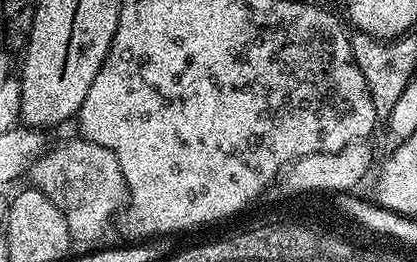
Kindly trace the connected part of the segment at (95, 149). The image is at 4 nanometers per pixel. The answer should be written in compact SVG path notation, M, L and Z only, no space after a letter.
M85 139L66 141L63 145L47 148L46 152L34 162L29 171L29 180L32 179L33 188L40 190L68 219L68 231L75 242L94 241L119 216L120 210L128 200L126 180L120 171L120 163L116 163L116 155L108 151L108 147L100 147L96 143Z

